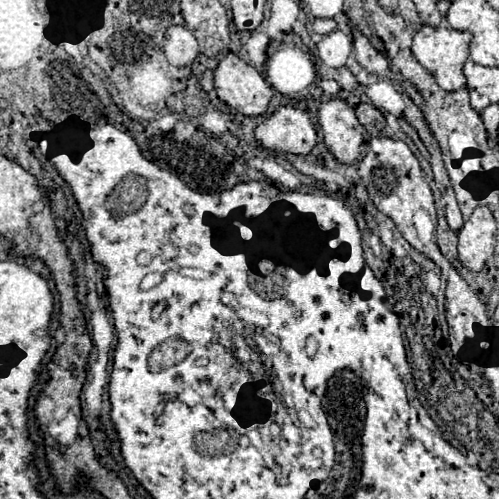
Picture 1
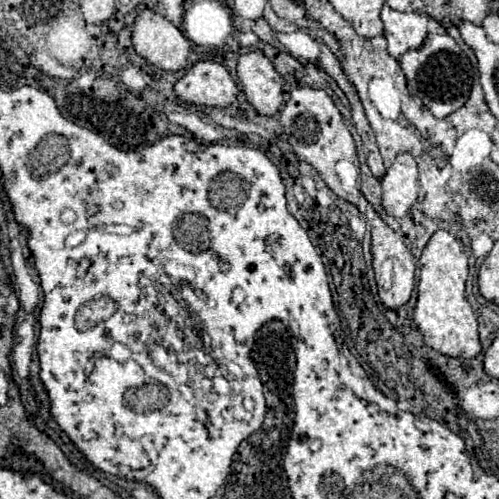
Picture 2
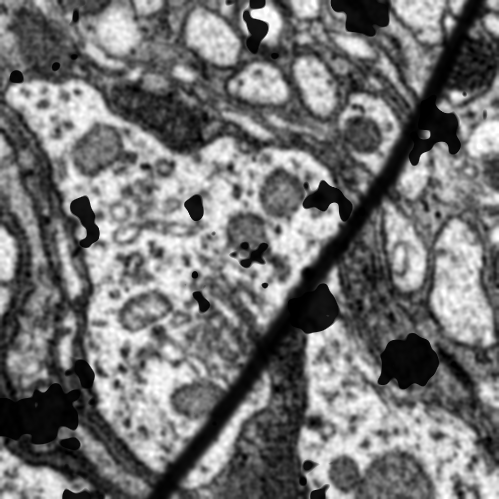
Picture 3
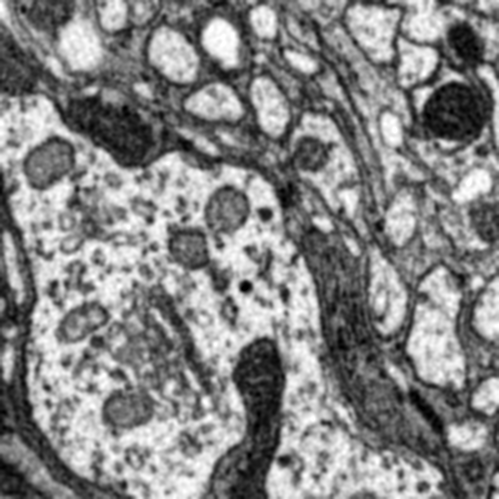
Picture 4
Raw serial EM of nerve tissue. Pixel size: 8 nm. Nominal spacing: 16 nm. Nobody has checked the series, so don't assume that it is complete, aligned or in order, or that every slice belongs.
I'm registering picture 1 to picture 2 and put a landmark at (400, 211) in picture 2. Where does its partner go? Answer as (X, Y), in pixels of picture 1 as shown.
(476, 266)

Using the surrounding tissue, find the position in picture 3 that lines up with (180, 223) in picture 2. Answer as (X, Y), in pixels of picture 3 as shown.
(237, 225)

